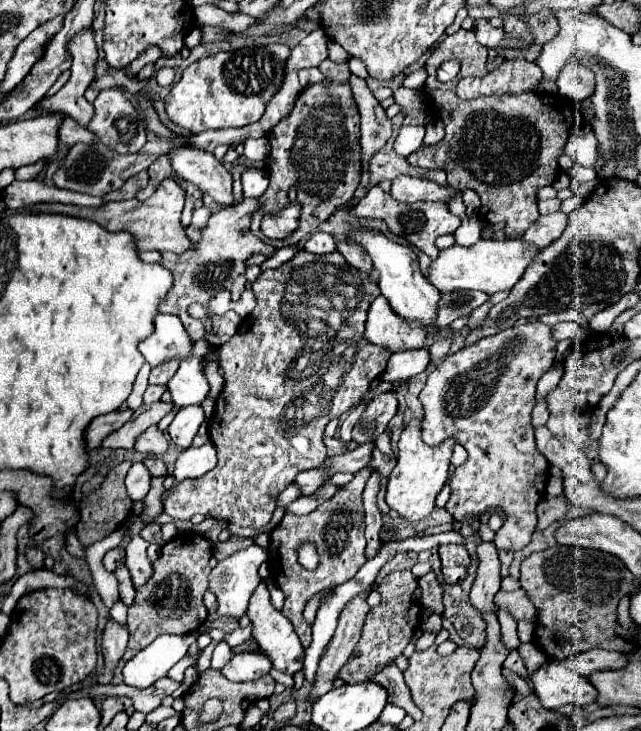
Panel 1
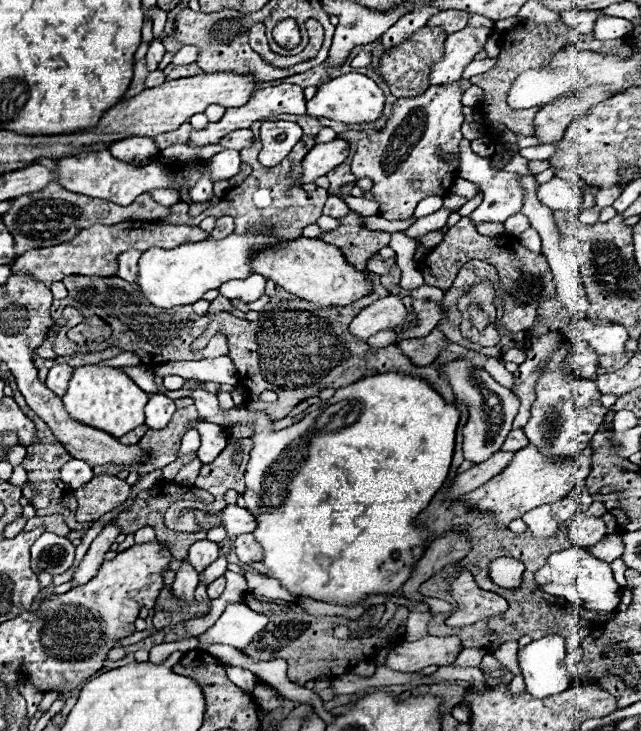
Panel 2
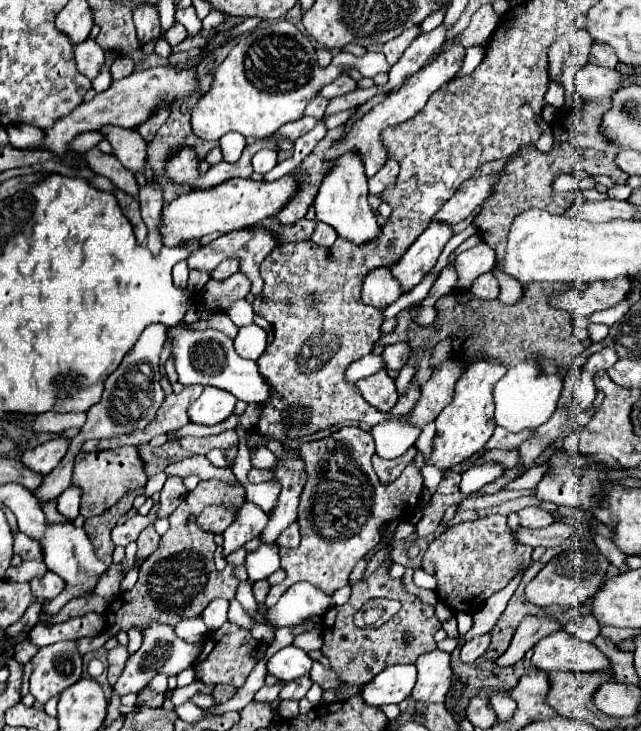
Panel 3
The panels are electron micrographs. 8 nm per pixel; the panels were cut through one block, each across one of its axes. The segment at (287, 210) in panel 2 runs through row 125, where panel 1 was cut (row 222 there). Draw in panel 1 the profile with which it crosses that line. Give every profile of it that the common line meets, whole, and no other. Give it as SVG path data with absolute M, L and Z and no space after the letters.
M324 60L320 72L330 80L328 84L312 84L302 90L296 100L294 110L280 120L270 132L270 158L274 160L268 168L270 186L262 194L262 210L252 218L252 232L266 242L268 236L260 230L260 218L268 212L268 206L288 206L290 200L286 198L286 190L290 186L298 186L296 202L302 206L300 210L300 226L294 234L274 240L272 246L284 248L296 242L304 242L310 238L312 230L318 228L338 206L346 204L358 184L360 184L360 114L356 110L356 102L352 98L350 82L350 68L348 62L336 64L332 60Z

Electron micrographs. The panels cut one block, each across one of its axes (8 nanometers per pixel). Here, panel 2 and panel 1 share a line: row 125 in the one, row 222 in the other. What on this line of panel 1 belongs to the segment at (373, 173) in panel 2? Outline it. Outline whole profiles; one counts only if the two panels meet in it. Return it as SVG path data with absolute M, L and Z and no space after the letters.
M380 186L370 188L370 192L356 204L354 216L360 216L360 218L380 218L380 220L384 220L394 234L404 236L408 242L412 242L416 248L420 248L430 258L436 258L436 254L438 254L438 248L436 248L434 240L438 236L442 236L442 234L452 234L462 224L462 220L458 216L454 216L448 210L448 204L444 204L444 202L402 204L402 202L396 202L390 194L384 194L380 190Z

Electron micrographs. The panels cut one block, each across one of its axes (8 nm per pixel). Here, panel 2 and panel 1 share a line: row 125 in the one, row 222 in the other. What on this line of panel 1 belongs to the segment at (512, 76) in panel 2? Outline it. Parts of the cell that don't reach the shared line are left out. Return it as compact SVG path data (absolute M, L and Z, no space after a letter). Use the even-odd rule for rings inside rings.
M458 30L456 34L444 38L430 54L426 62L426 88L432 94L430 108L442 110L444 116L440 120L446 126L446 136L436 146L424 146L418 152L408 156L408 162L412 166L422 168L446 168L448 170L448 184L456 188L456 184L464 184L464 188L472 188L482 198L482 206L478 216L490 224L502 224L506 236L520 236L528 230L528 226L540 216L538 212L538 198L536 192L542 186L548 186L558 176L558 158L564 152L564 146L570 136L570 122L566 120L566 112L560 108L560 104L552 102L556 96L548 96L544 92L522 92L514 96L488 96L488 98L474 98L474 100L460 100L456 96L456 82L466 76L484 76L486 74L486 56L488 48L482 46L476 40L474 30ZM446 60L458 60L460 72L450 82L440 82L436 78L436 68ZM436 152L446 152L444 158L434 158Z

